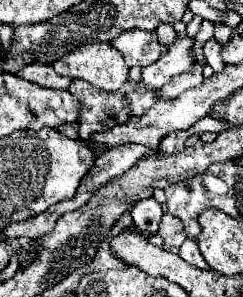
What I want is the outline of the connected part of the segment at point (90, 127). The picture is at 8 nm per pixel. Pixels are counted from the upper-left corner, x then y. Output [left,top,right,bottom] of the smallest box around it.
[69,81,135,155]

